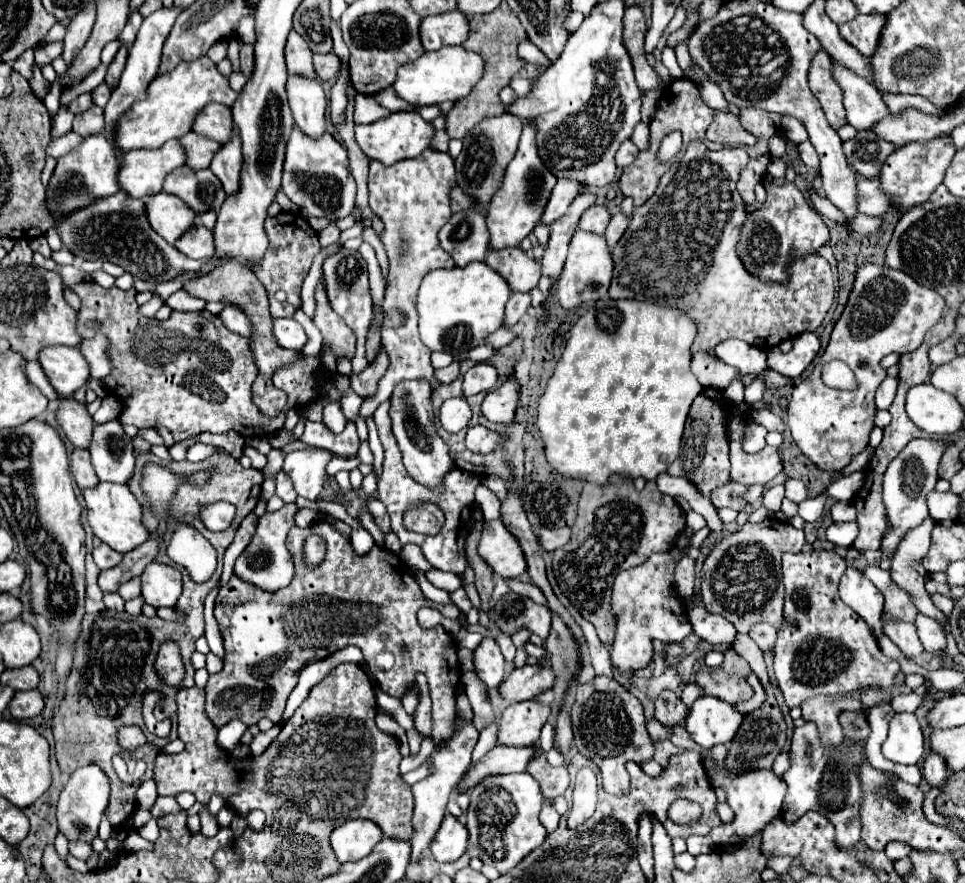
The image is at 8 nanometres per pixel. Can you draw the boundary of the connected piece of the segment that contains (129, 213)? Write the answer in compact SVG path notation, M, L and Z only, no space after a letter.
M123 191L113 193L113 197L103 197L101 201L93 201L89 209L77 209L73 217L65 217L61 225L57 225L63 245L79 259L79 261L109 261L123 267L127 273L137 279L149 283L171 281L187 271L199 271L207 261L189 261L183 253L179 253L167 241L161 241L157 233L147 223L145 203L141 199L127 197Z

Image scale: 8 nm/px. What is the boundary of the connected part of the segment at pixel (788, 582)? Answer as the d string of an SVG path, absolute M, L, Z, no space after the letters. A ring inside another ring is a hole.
M813 549L813 551L803 551L803 553L785 553L783 555L783 585L785 585L785 617L787 625L781 627L777 635L777 645L775 645L775 675L779 689L785 697L785 703L789 707L799 707L805 699L815 697L815 695L833 695L833 693L847 693L857 687L891 687L893 677L899 671L899 663L893 663L893 659L885 657L877 645L877 639L873 633L869 633L869 627L853 609L849 609L839 593L839 577L843 575L845 569L845 559L841 559L835 551L827 549ZM791 621L797 623L797 627L791 625Z

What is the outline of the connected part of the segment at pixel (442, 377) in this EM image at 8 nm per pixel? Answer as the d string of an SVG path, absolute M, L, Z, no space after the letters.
M455 359L451 365L435 370L435 378L439 379L442 384L449 385L459 376L459 359Z

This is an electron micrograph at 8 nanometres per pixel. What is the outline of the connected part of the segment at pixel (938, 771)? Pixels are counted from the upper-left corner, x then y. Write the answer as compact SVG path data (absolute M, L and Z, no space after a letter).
M929 753L925 757L925 763L923 763L923 779L929 783L929 787L941 787L941 783L945 781L947 777L947 767L945 767L945 761L933 753Z

